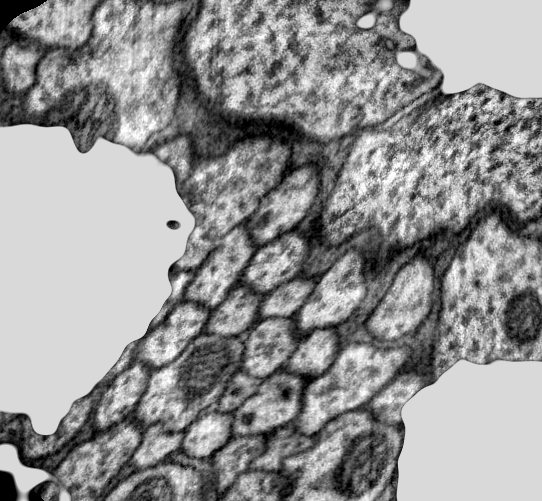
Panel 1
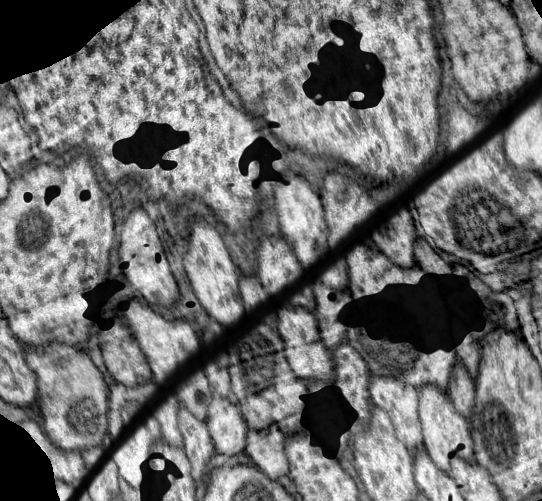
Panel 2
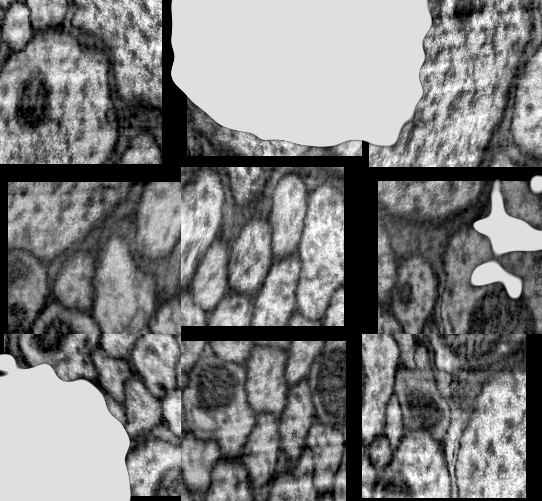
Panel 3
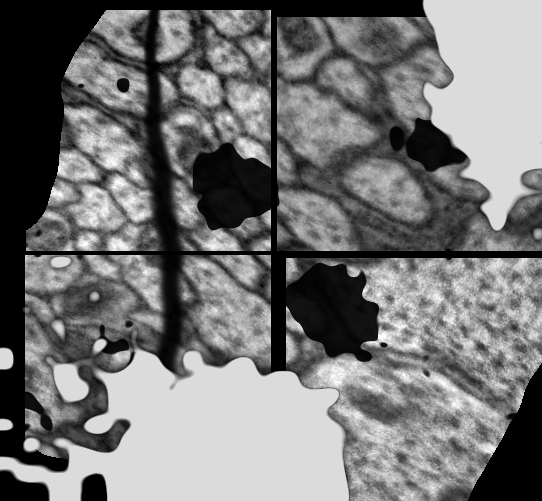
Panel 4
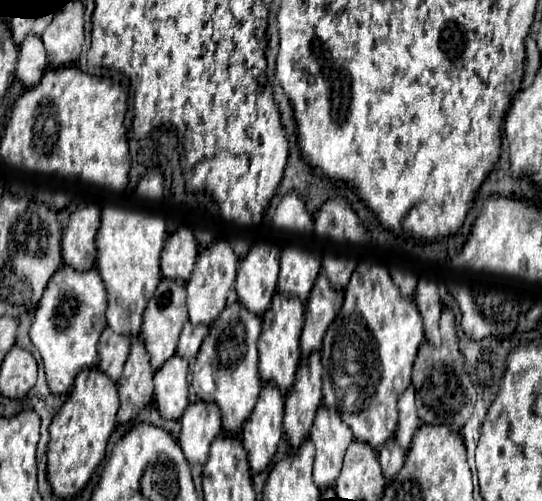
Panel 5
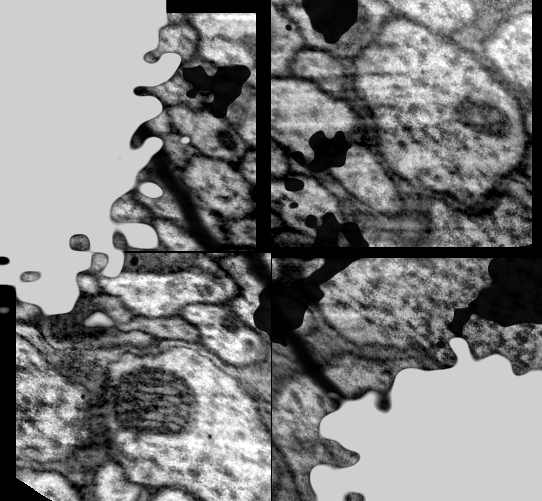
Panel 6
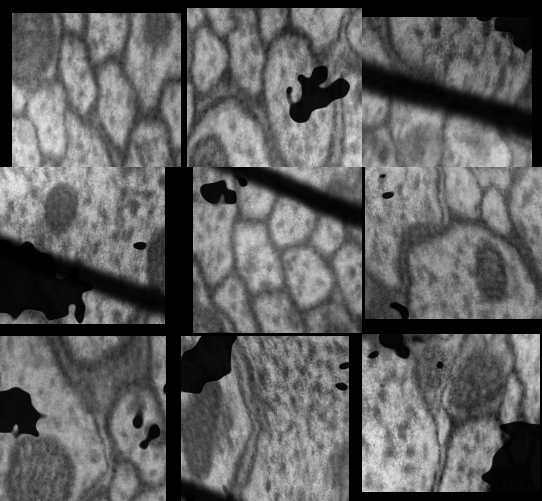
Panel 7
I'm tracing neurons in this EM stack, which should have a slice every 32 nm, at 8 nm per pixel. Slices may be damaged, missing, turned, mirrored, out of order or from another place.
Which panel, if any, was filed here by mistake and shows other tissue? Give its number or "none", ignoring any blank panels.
none

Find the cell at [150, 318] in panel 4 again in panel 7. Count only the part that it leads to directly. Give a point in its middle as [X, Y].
[126, 484]

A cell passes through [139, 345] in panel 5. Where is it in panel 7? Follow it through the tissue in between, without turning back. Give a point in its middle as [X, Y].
[246, 58]

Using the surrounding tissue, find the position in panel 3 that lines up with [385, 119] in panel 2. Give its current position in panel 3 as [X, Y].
[429, 153]

